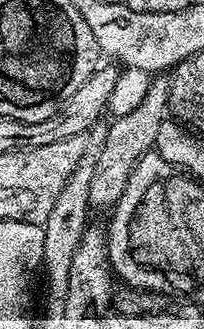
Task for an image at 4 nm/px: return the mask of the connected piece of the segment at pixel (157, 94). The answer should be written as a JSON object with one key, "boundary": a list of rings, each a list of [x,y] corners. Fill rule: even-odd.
{"boundary":[[[156,74],[152,76],[150,90],[146,90],[146,98],[132,113],[117,116],[111,122],[106,138],[106,150],[99,151],[99,162],[94,170],[94,175],[90,178],[90,200],[89,207],[93,210],[102,210],[115,207],[125,192],[134,165],[151,151],[157,140],[158,129],[169,113],[170,79],[167,75]]]}

